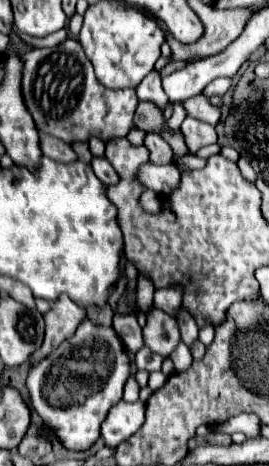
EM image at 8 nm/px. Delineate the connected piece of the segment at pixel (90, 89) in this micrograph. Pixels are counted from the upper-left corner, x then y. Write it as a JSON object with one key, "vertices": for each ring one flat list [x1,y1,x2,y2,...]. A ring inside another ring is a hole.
{"vertices":[[68,38,54,48,28,50,20,54,20,60,22,98,40,132,58,136,66,144,88,142,92,136,108,142,126,136,134,126,134,110,138,106,136,92,130,88,110,90,100,84,78,40],[120,126,126,126,126,132,120,134]]}

